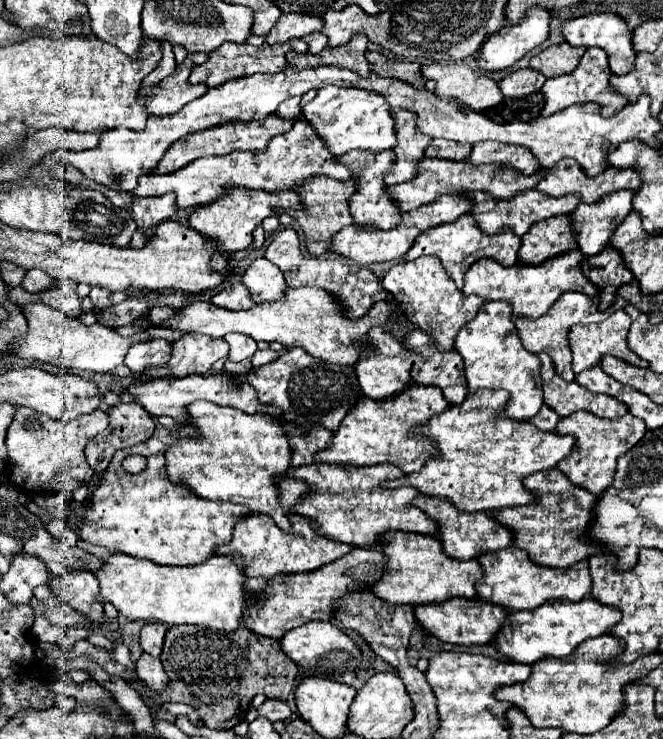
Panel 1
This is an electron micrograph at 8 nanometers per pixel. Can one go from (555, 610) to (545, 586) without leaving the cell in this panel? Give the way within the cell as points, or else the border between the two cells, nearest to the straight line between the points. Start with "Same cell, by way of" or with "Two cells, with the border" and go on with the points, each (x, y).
Two cells, with the border (509, 612), (534, 610), (551, 600), (578, 602), (591, 596)

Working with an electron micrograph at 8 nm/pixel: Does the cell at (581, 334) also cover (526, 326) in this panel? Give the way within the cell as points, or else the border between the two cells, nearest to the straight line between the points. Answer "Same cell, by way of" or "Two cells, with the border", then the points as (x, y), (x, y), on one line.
Two cells, with the border (575, 375), (571, 364), (573, 359), (572, 352), (568, 343), (568, 335), (571, 328), (574, 325), (601, 323), (609, 317), (609, 314)

